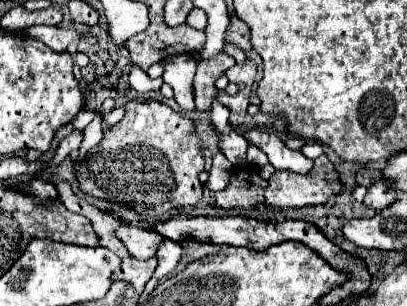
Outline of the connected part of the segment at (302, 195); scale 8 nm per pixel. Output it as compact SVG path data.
M323 154L315 160L315 166L311 168L311 172L307 174L295 174L295 172L283 172L277 170L271 178L269 178L269 186L265 190L265 204L269 208L275 210L283 210L283 208L301 208L301 206L309 206L309 204L325 204L329 198L337 196L341 192L341 180L337 170L333 168L331 160Z

